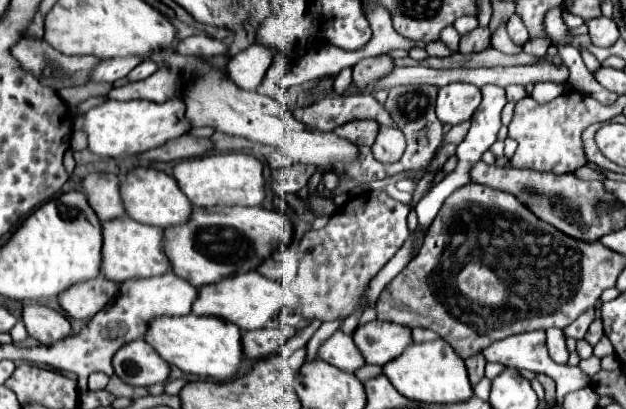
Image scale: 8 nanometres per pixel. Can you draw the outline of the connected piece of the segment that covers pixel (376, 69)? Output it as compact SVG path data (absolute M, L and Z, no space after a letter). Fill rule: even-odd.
M379 55L361 59L353 67L353 85L357 93L367 93L367 87L381 79L381 75L389 75L395 69L395 59L391 55Z

